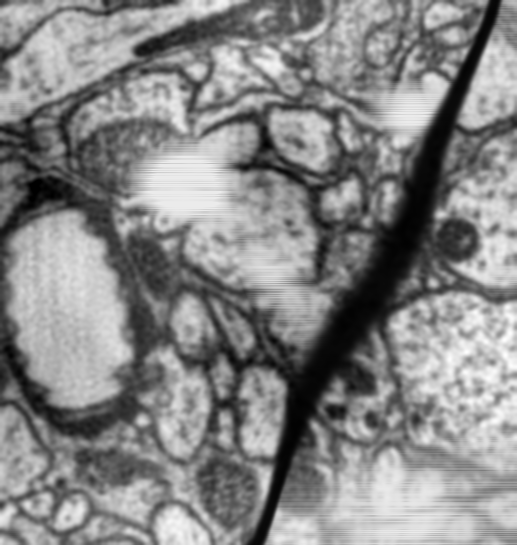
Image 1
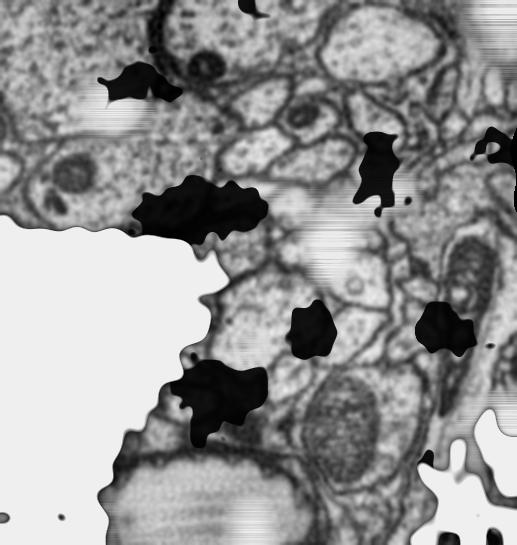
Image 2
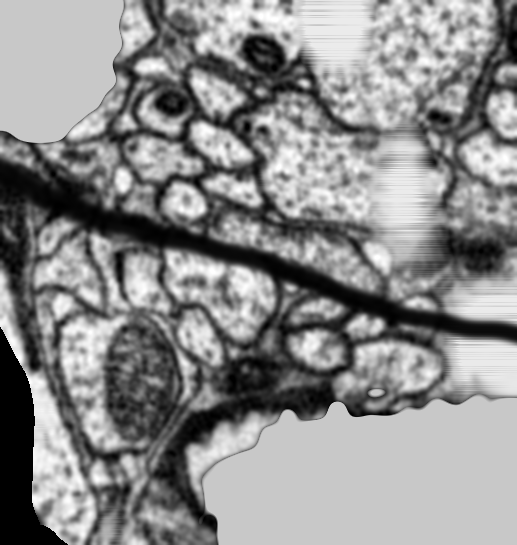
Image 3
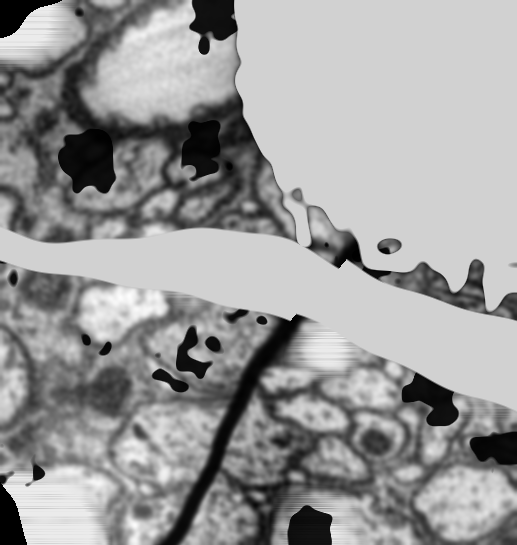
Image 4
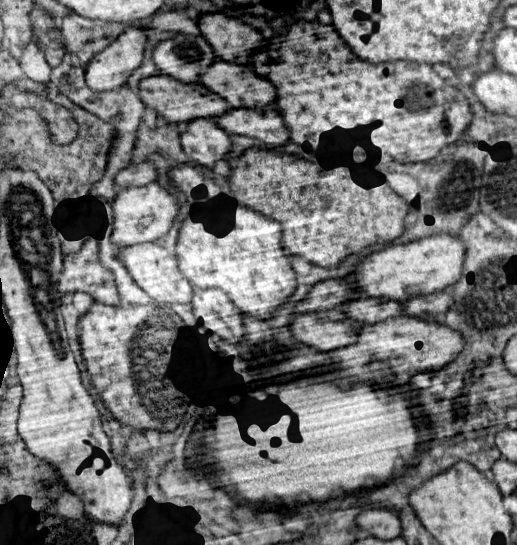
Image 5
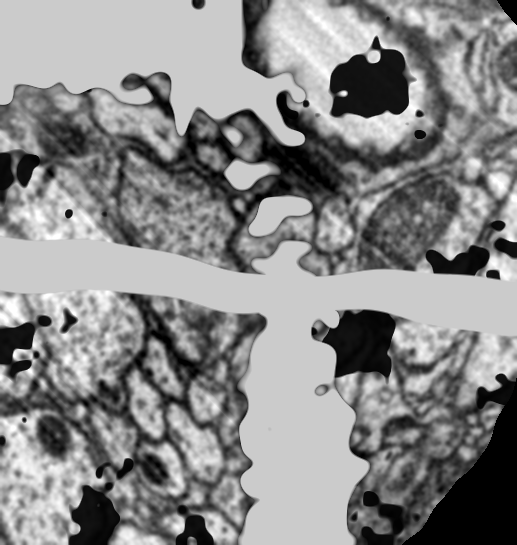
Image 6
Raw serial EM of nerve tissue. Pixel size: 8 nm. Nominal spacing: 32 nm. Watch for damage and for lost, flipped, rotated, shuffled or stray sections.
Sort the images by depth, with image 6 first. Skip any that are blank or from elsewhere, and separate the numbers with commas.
6, 4, 3, 1, 5, 2

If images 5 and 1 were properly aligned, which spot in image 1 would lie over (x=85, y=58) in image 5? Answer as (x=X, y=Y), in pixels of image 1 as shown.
(x=446, y=67)

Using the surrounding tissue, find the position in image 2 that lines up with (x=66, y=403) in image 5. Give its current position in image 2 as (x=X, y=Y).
(x=441, y=462)

